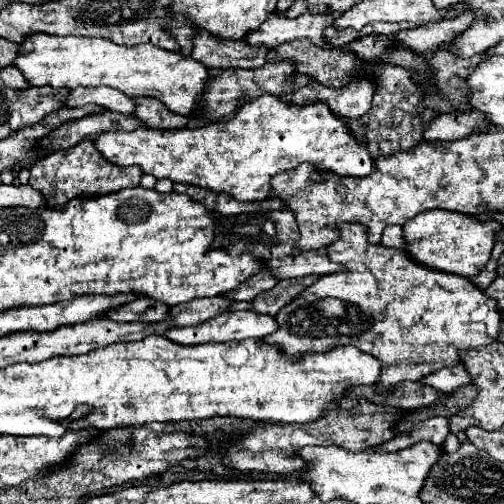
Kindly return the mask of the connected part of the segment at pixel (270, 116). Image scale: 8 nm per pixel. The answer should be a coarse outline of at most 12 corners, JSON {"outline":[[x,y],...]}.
{"outline":[[268,93],[208,127],[108,131],[94,145],[240,201],[304,161],[374,163],[326,103]]}

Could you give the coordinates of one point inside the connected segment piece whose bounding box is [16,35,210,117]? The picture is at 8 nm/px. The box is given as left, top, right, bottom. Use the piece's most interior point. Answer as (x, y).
(179, 82)

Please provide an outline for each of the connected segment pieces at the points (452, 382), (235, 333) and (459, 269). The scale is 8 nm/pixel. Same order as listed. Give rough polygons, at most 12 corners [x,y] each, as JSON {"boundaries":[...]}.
{"boundaries":[[[464,365],[446,367],[428,375],[422,383],[452,393],[470,385],[472,377]],[[232,311],[192,327],[172,327],[180,345],[242,341],[276,333],[278,321]],[[424,211],[404,225],[418,263],[478,275],[502,223]]]}

